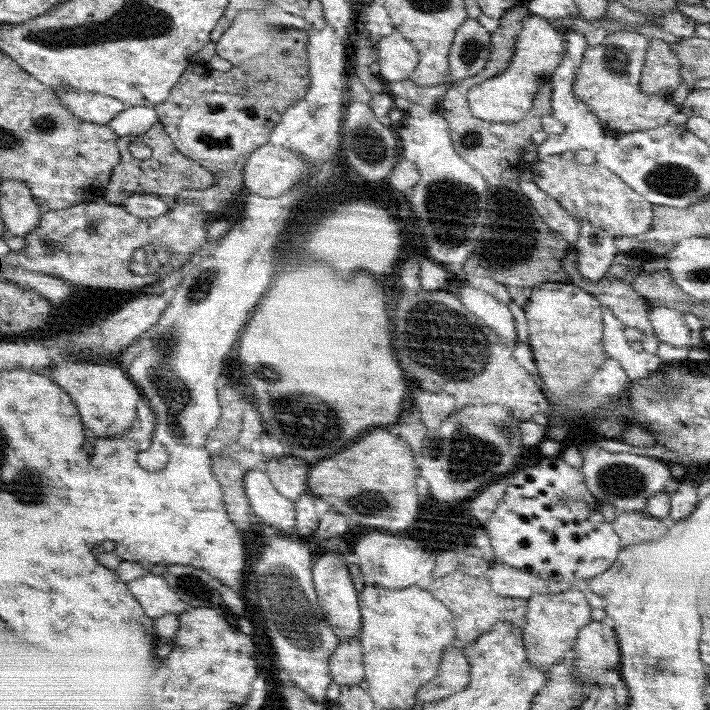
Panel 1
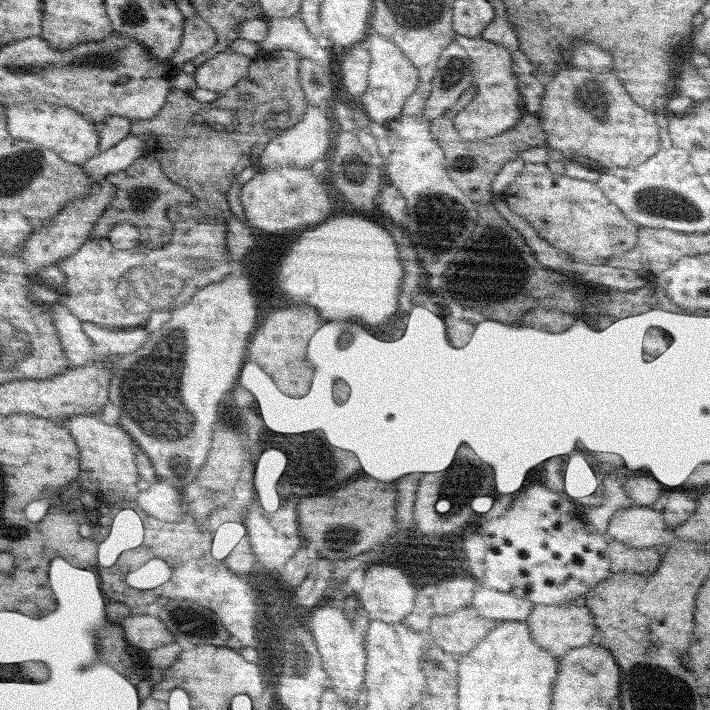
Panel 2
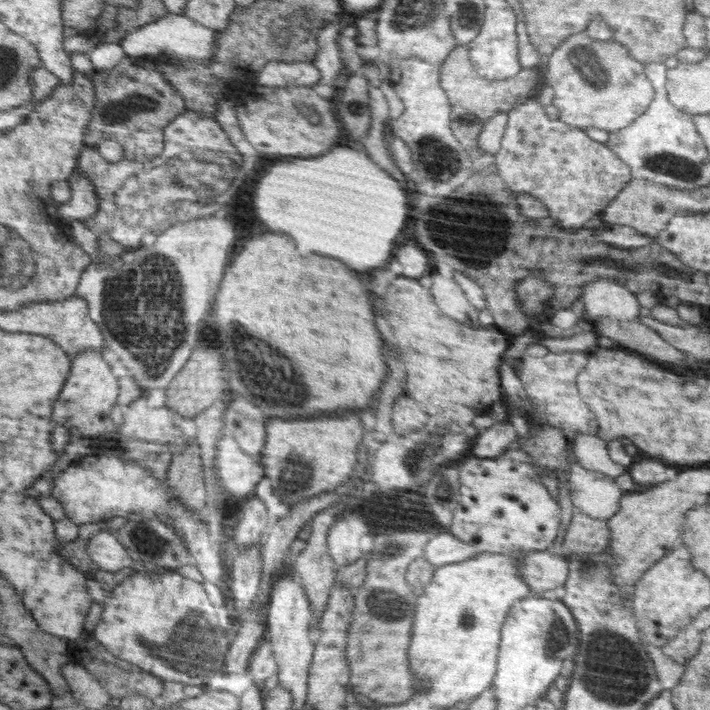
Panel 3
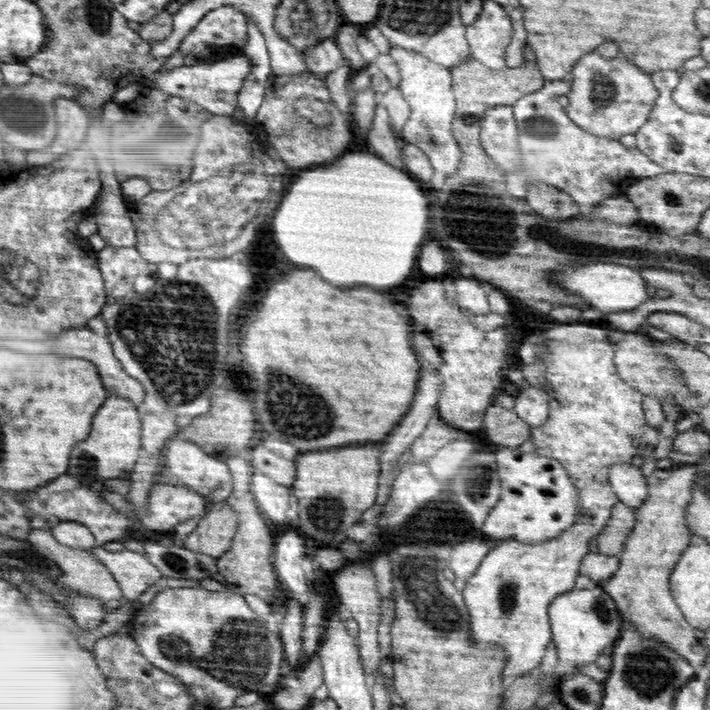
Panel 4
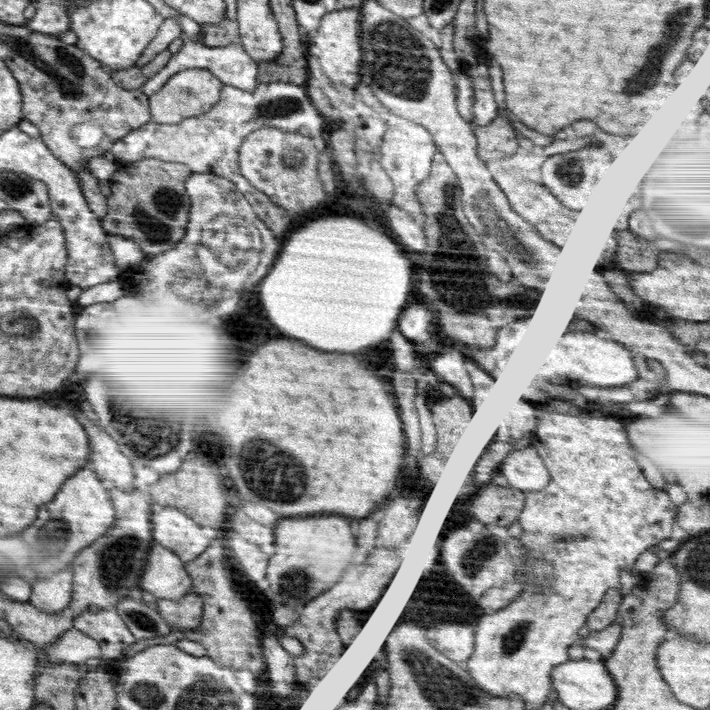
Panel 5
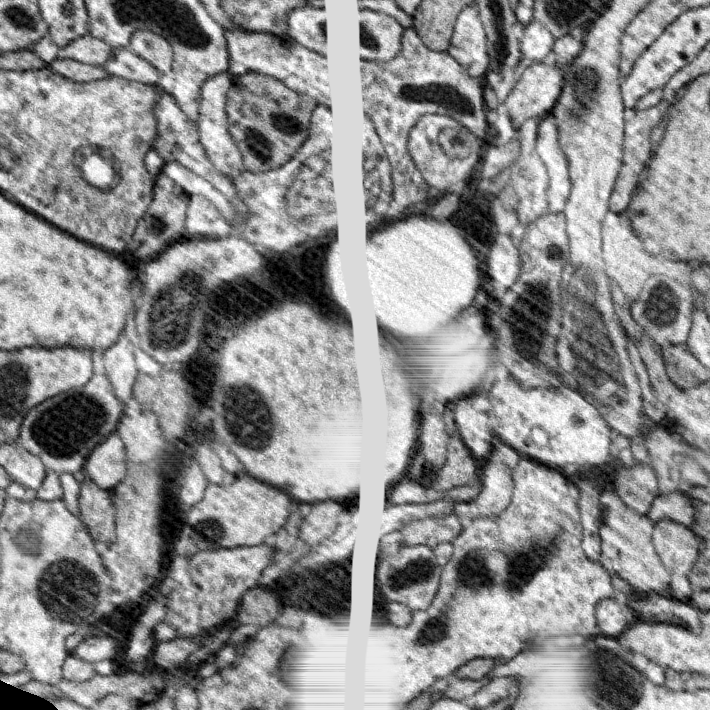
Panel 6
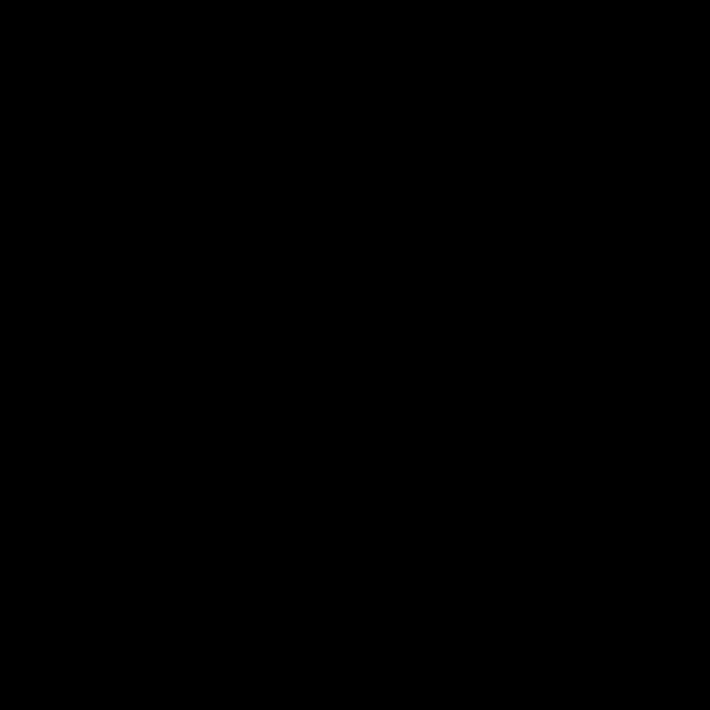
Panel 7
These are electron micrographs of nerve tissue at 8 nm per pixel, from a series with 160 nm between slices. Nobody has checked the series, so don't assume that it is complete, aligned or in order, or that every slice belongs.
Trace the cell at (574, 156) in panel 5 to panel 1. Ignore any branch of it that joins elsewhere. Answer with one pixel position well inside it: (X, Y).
(609, 78)

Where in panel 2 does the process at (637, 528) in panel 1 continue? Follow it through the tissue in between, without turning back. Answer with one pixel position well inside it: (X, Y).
(624, 560)

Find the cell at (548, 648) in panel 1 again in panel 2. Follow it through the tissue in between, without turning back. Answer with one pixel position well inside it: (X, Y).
(557, 628)

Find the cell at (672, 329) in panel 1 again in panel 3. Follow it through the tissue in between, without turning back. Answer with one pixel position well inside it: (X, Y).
(603, 300)

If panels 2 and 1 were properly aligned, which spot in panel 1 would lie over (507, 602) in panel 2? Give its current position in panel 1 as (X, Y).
(510, 580)

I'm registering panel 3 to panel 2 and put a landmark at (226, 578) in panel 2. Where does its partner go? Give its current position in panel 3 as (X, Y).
(190, 494)

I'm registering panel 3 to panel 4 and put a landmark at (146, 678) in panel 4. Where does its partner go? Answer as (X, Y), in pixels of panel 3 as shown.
(109, 660)

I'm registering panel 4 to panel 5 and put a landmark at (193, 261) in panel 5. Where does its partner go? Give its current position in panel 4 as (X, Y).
(210, 202)

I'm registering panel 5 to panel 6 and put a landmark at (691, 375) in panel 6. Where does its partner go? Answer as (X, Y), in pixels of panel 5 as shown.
(655, 259)

